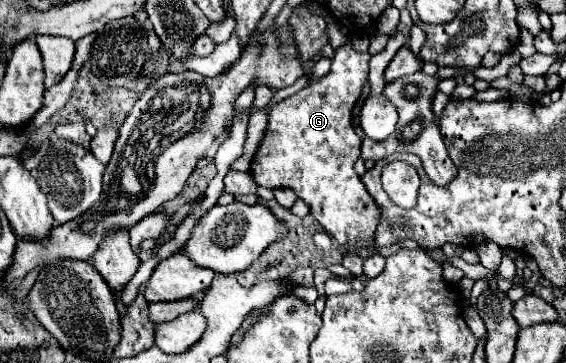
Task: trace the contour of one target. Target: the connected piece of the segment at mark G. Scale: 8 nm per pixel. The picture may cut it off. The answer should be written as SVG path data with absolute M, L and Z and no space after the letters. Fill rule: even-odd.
M344 44L334 50L332 68L326 76L310 82L306 88L296 92L294 96L278 102L270 110L268 124L254 160L252 160L252 178L264 188L290 188L312 208L312 216L324 226L324 230L338 240L342 246L354 248L372 248L376 226L380 224L382 210L380 204L368 194L360 176L354 170L354 162L360 156L360 138L352 126L352 108L360 96L360 90L368 78L368 52L356 52L352 44Z

